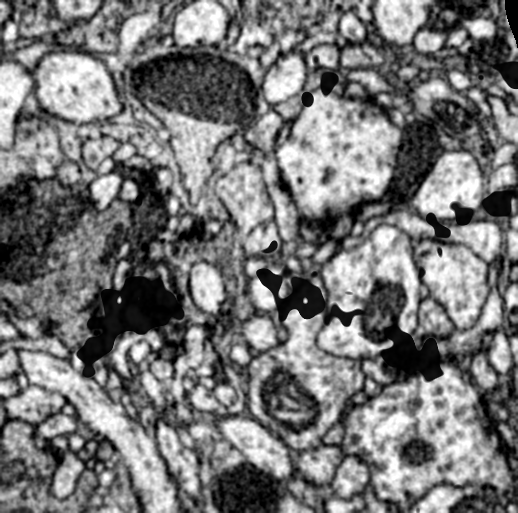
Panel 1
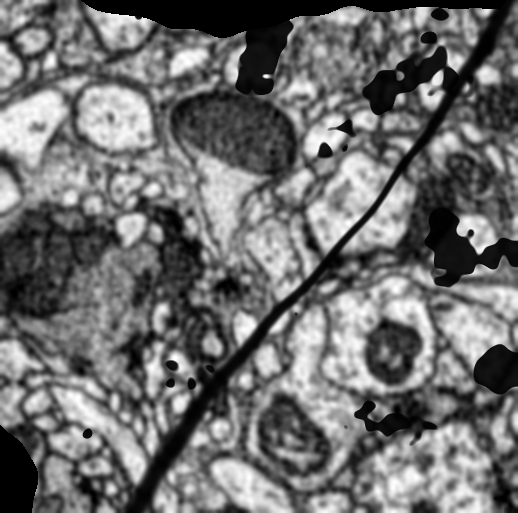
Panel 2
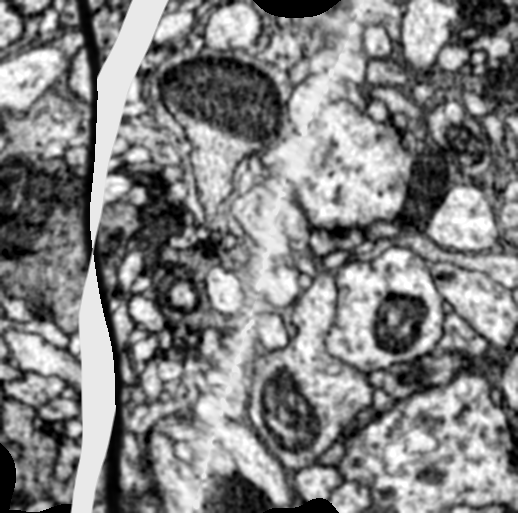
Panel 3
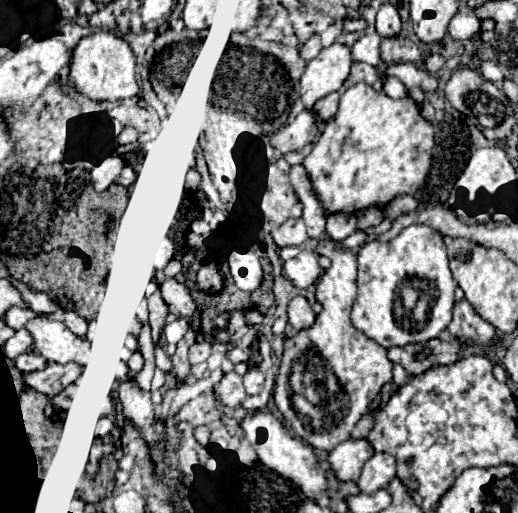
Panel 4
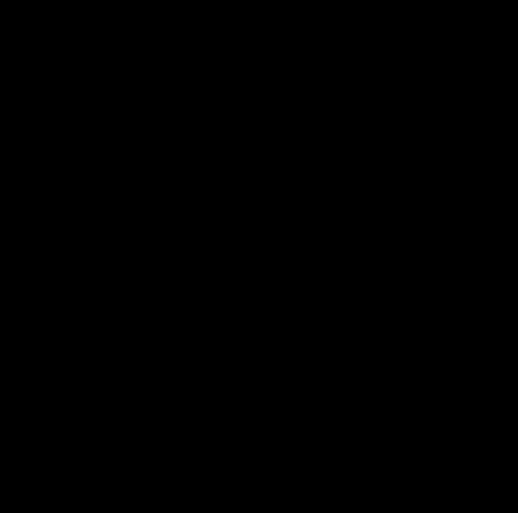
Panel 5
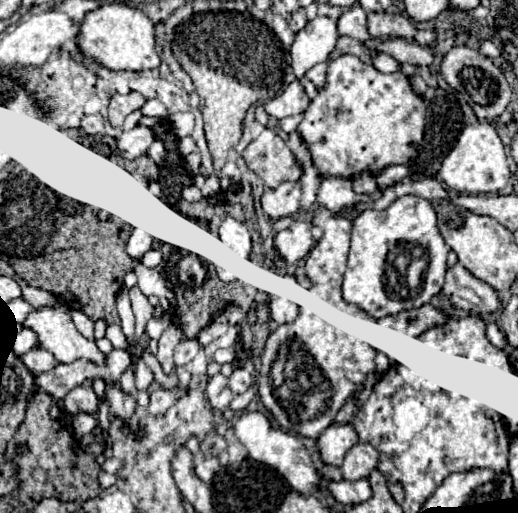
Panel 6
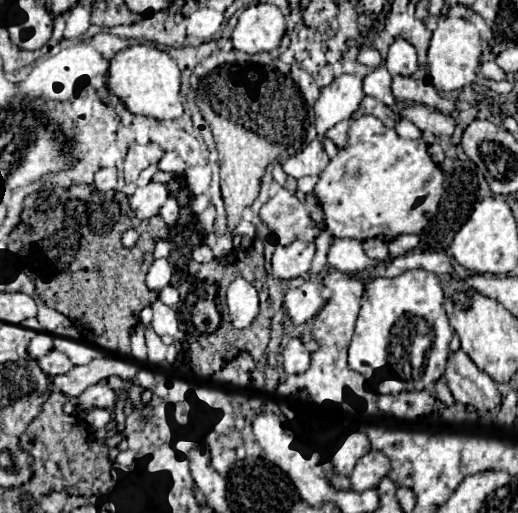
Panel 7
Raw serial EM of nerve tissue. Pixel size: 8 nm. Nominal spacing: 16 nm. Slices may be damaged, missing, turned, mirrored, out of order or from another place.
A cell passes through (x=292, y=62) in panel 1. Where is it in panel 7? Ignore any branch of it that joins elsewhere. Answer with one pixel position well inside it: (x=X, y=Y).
(x=338, y=102)

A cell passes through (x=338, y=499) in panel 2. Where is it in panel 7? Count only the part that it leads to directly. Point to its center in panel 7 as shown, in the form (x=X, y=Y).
(x=348, y=448)

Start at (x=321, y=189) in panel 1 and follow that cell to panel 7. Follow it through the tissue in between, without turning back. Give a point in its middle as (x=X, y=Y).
(x=381, y=186)

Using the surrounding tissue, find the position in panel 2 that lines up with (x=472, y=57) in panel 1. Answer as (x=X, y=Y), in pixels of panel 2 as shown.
(x=482, y=107)

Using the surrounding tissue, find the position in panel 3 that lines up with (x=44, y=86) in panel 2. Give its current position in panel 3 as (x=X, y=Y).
(x=40, y=46)

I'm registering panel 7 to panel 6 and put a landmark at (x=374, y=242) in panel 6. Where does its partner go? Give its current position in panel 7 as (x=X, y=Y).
(x=382, y=310)

